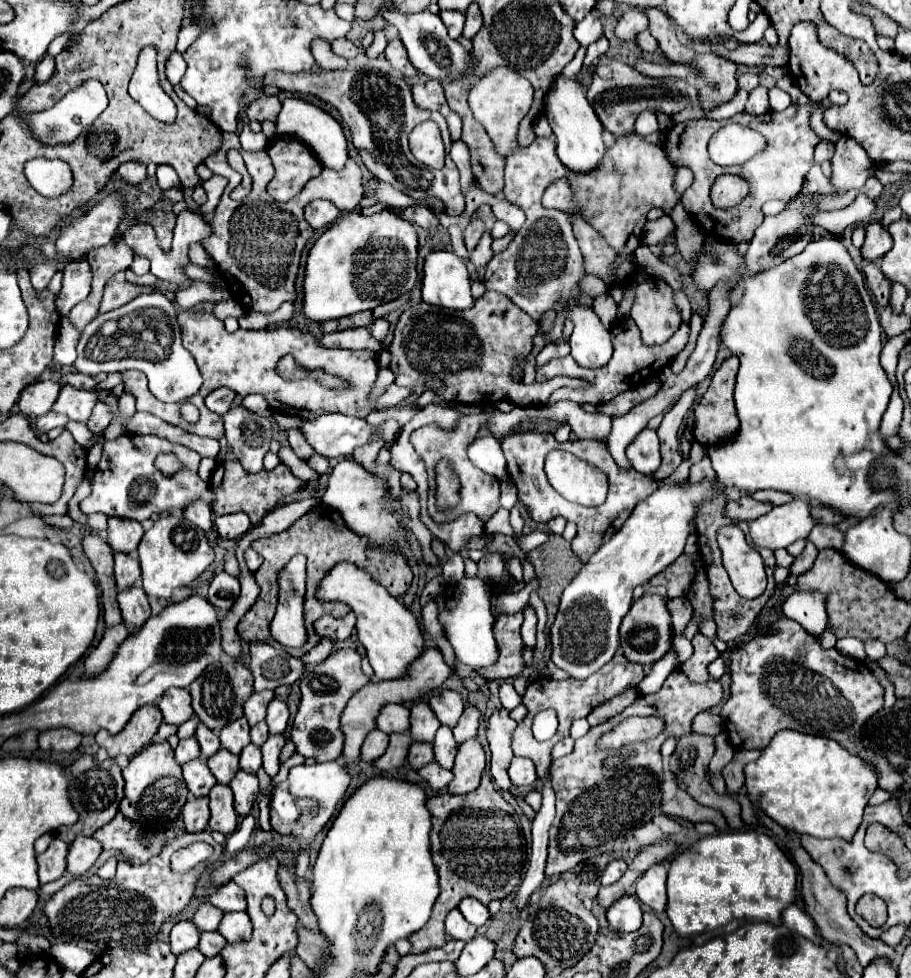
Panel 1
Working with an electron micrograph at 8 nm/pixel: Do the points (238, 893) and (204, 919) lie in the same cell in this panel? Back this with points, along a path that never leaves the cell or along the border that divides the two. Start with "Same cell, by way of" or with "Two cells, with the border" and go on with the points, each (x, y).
Two cells, with the border (206, 900), (210, 904), (216, 906), (216, 908), (220, 908), (220, 910), (225, 913)

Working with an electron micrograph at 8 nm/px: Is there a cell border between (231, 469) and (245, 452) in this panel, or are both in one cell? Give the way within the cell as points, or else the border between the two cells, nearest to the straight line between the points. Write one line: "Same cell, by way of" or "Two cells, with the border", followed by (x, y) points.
Two cells, with the border (235, 458), (242, 463), (242, 466), (249, 473), (255, 474), (256, 472), (261, 472), (263, 469)

